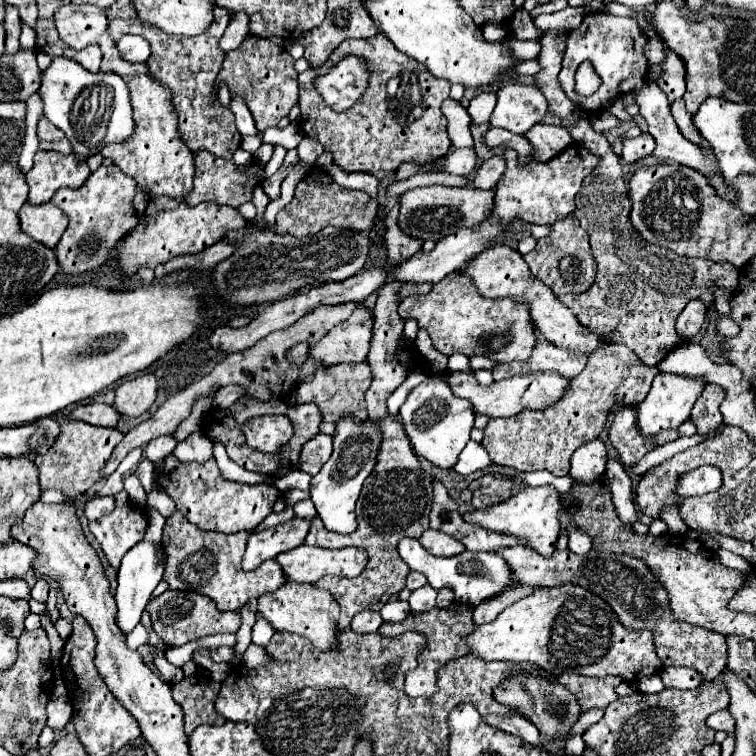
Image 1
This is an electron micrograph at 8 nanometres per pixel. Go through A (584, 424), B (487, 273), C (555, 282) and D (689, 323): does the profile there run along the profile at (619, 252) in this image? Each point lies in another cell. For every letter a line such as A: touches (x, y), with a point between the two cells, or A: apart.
A: touches (633, 352)
B: touches (579, 321)
C: touches (592, 255)
D: touches (678, 316)

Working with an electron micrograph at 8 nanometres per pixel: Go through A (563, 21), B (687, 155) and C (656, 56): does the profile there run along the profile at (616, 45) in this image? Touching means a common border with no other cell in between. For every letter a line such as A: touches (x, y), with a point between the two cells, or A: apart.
A: touches (580, 23)
B: touches (640, 88)
C: touches (646, 52)

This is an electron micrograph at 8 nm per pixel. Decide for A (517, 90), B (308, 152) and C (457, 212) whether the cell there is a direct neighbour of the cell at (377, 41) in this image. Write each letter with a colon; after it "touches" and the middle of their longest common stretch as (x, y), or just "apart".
A: apart
B: touches (315, 139)
C: apart

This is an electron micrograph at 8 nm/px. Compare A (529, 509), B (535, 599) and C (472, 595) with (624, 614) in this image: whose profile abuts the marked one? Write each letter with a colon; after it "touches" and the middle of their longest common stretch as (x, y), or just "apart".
A: touches (537, 551)
B: touches (614, 613)
C: touches (506, 565)

